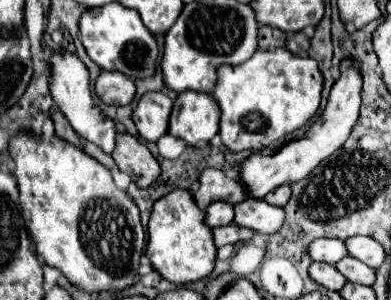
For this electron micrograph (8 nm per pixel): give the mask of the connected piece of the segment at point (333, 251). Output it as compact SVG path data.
M317 238L307 246L307 256L313 262L325 262L325 264L337 264L345 256L345 244L343 240L333 238Z

